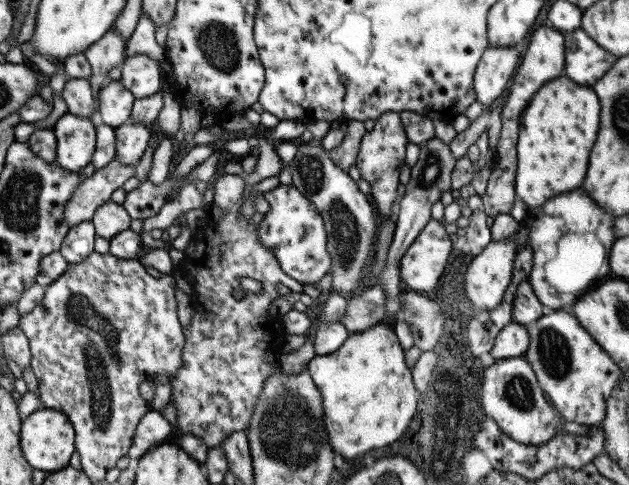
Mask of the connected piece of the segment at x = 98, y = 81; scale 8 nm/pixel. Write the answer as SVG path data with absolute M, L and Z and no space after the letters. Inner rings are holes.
M110 27L103 36L90 44L82 53L90 64L91 76L88 84L90 93L95 101L95 114L97 114L96 105L98 92L106 82L109 82L108 70L115 65L120 65L125 60L123 49L125 48L125 38L116 34L116 30Z

